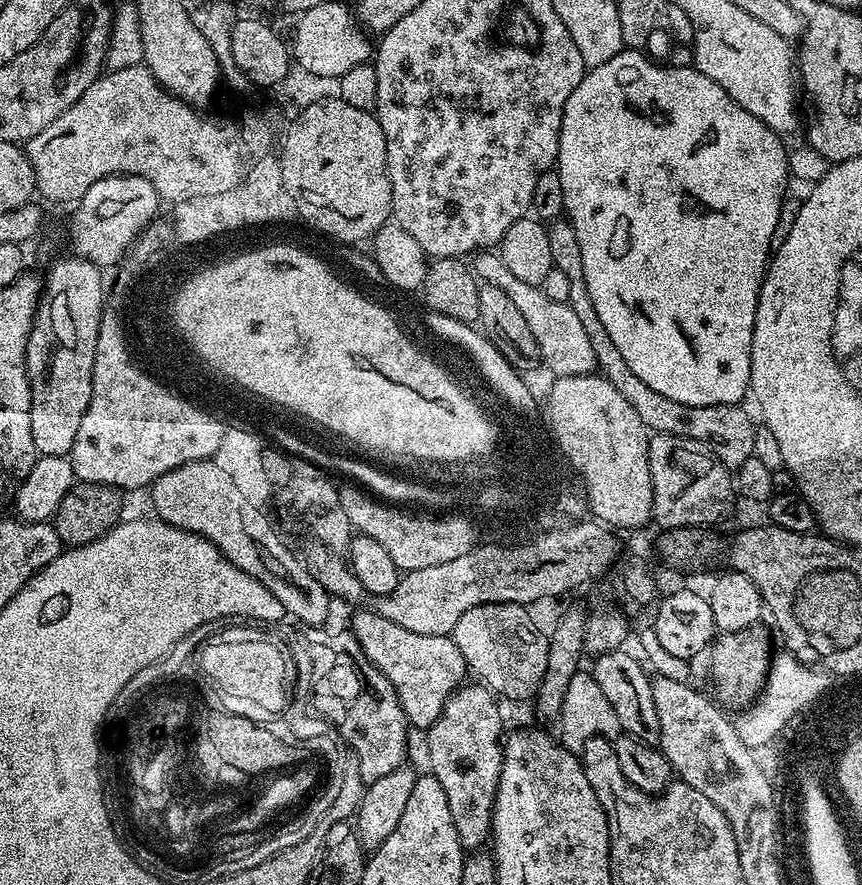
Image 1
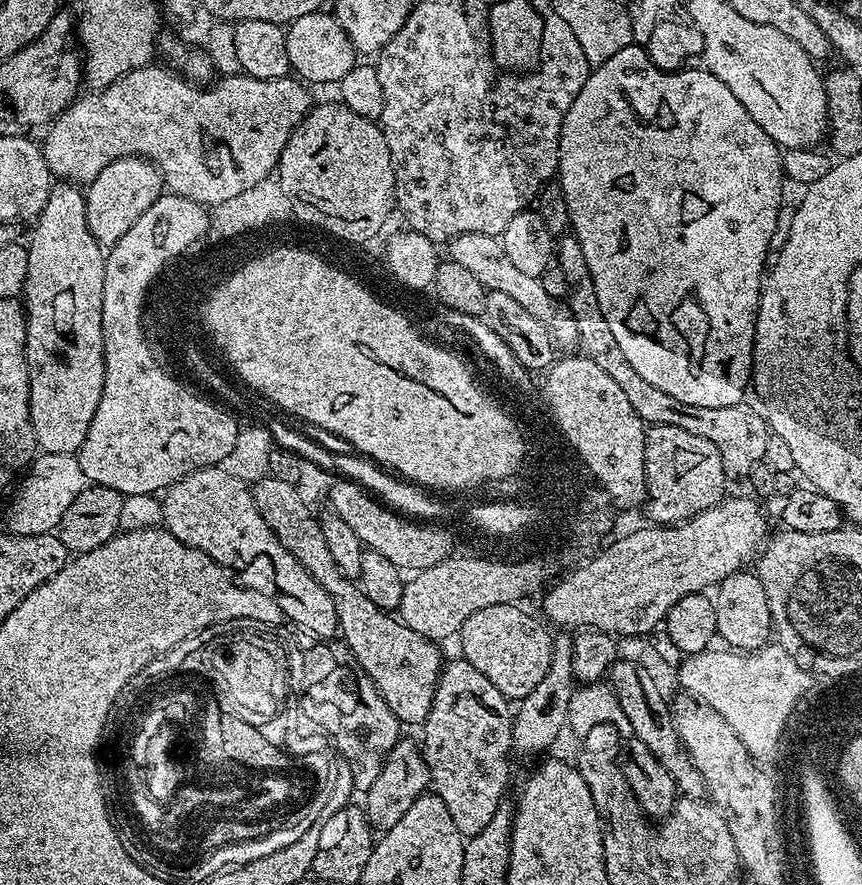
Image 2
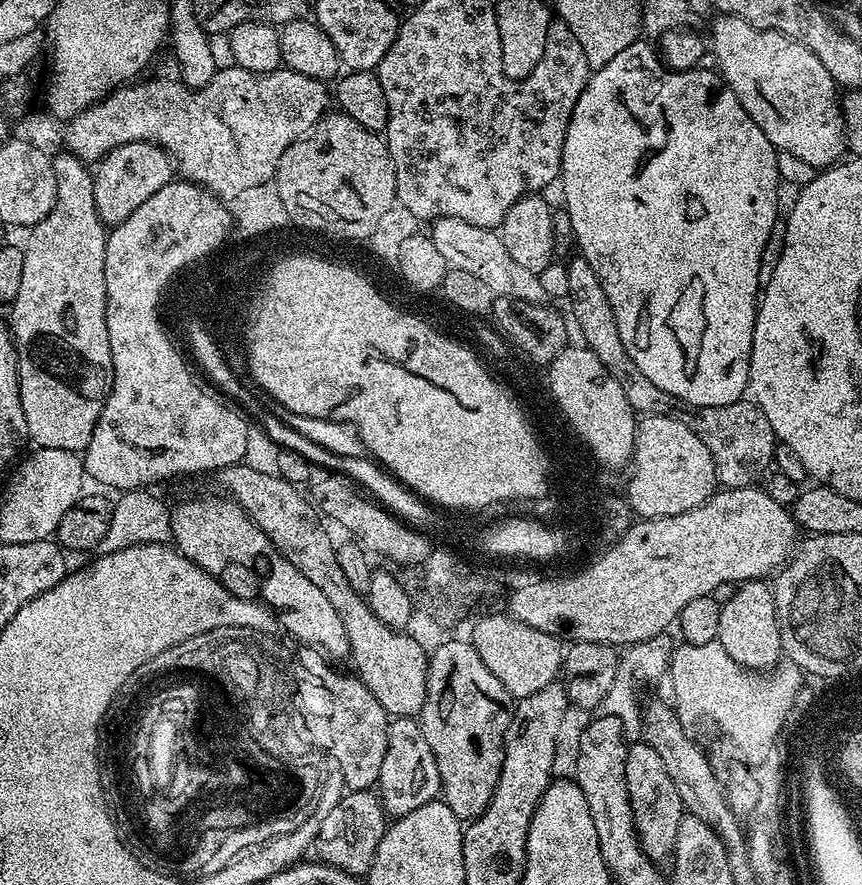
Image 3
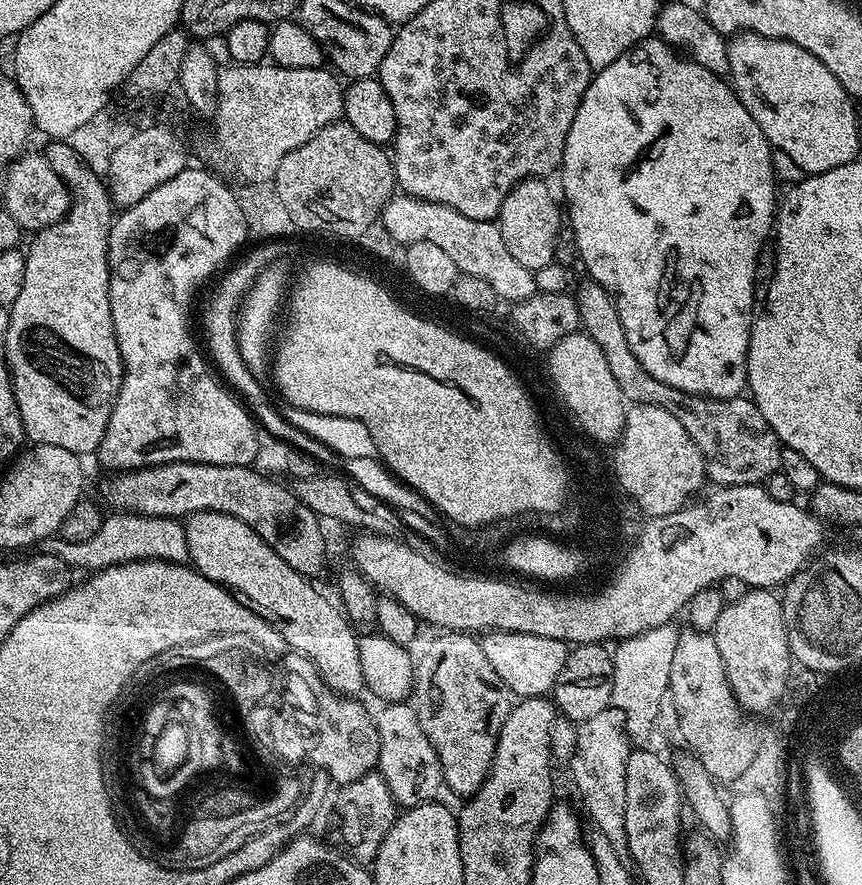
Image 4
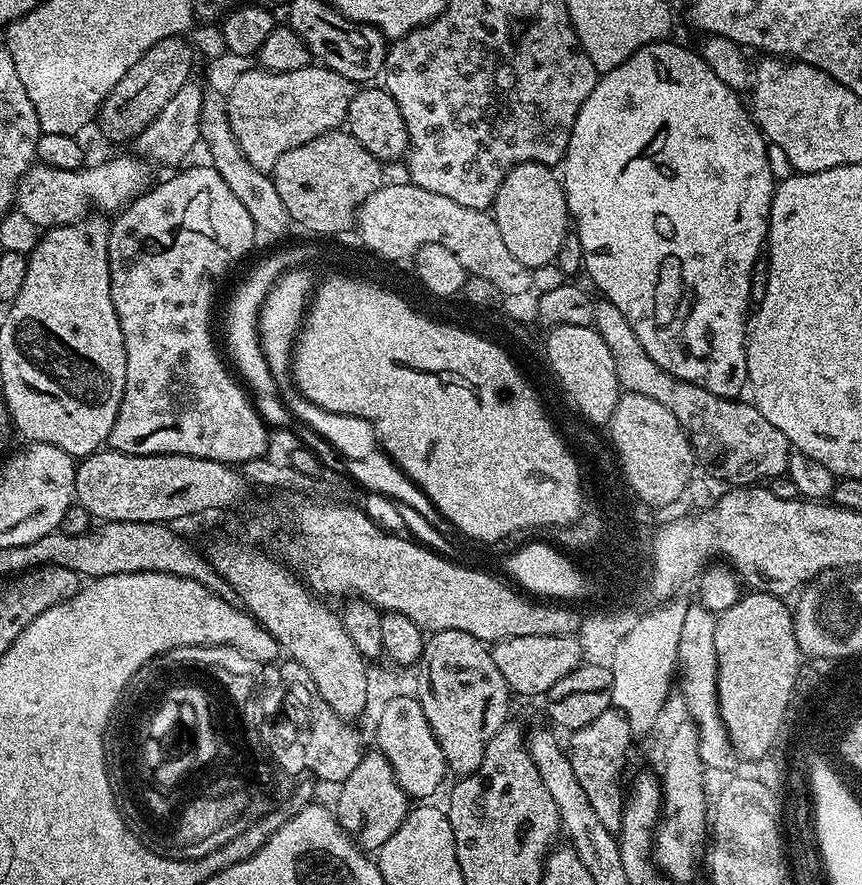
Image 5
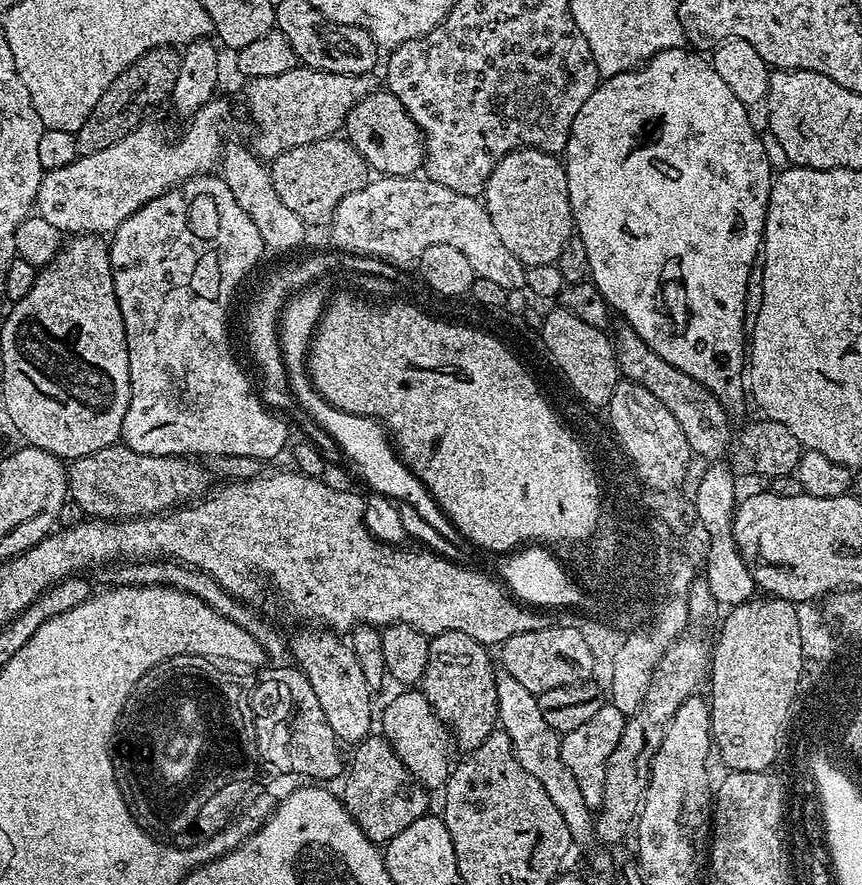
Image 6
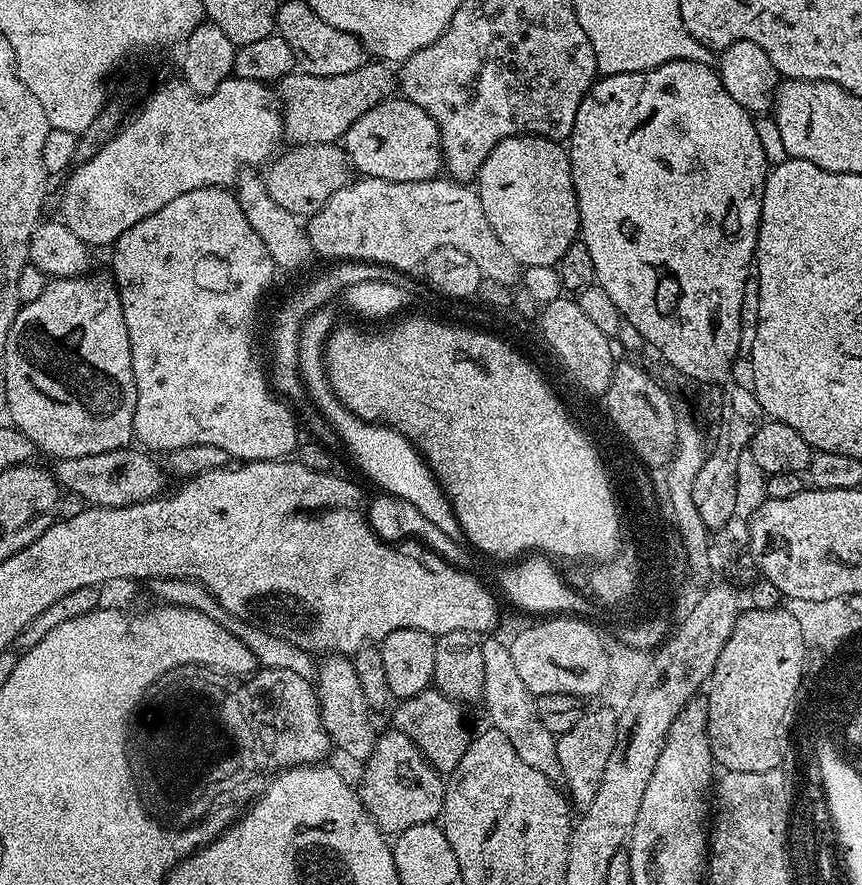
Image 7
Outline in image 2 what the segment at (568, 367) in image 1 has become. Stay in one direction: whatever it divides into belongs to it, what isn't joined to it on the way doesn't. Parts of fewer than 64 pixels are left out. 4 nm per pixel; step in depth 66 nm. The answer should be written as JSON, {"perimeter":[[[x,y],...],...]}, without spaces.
{"perimeter":[[[462,234],[452,239],[447,245],[446,251],[451,260],[458,262],[458,266],[470,270],[470,274],[474,274],[474,278],[478,278],[478,282],[482,282],[485,290],[514,298],[514,302],[518,302],[518,306],[522,306],[528,311],[531,317],[538,318],[538,322],[542,322],[542,326],[546,326],[552,343],[557,349],[572,350],[579,345],[578,326],[574,322],[572,311],[568,309],[567,303],[546,294],[542,282],[534,274],[525,274],[517,270],[510,263],[510,258],[506,258],[504,245],[497,237],[486,234]]]}

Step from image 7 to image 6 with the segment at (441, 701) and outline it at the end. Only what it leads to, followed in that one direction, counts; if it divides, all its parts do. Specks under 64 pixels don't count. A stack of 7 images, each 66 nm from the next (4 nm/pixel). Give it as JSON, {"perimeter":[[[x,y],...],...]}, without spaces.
{"perimeter":[[[400,690],[400,693],[389,702],[384,708],[384,717],[379,717],[378,724],[382,729],[384,739],[392,743],[393,750],[398,754],[398,758],[402,758],[402,762],[406,766],[406,770],[410,770],[410,774],[416,780],[419,780],[425,788],[429,790],[443,789],[448,783],[448,774],[450,771],[450,763],[448,764],[448,744],[450,748],[450,733],[444,727],[443,722],[438,718],[438,714],[434,714],[434,710],[430,706],[428,699],[424,697],[423,691],[420,690]]]}

